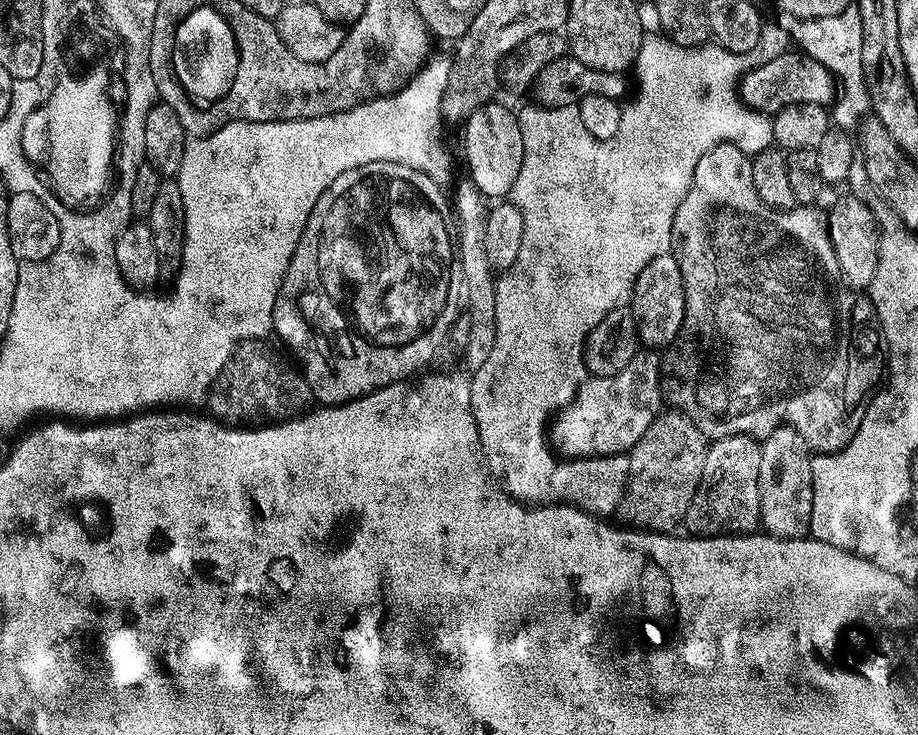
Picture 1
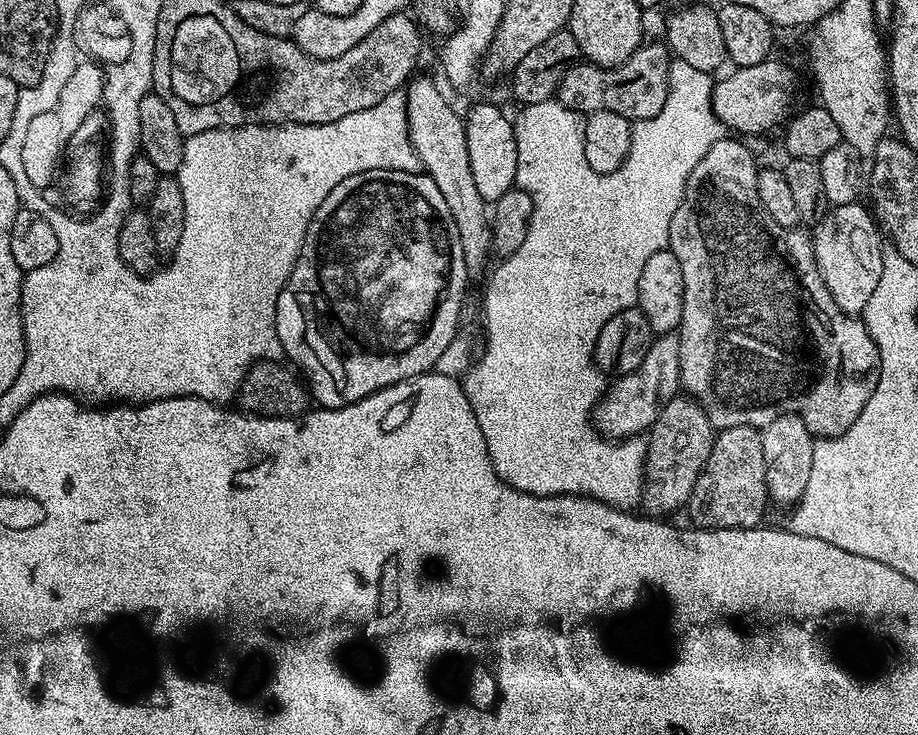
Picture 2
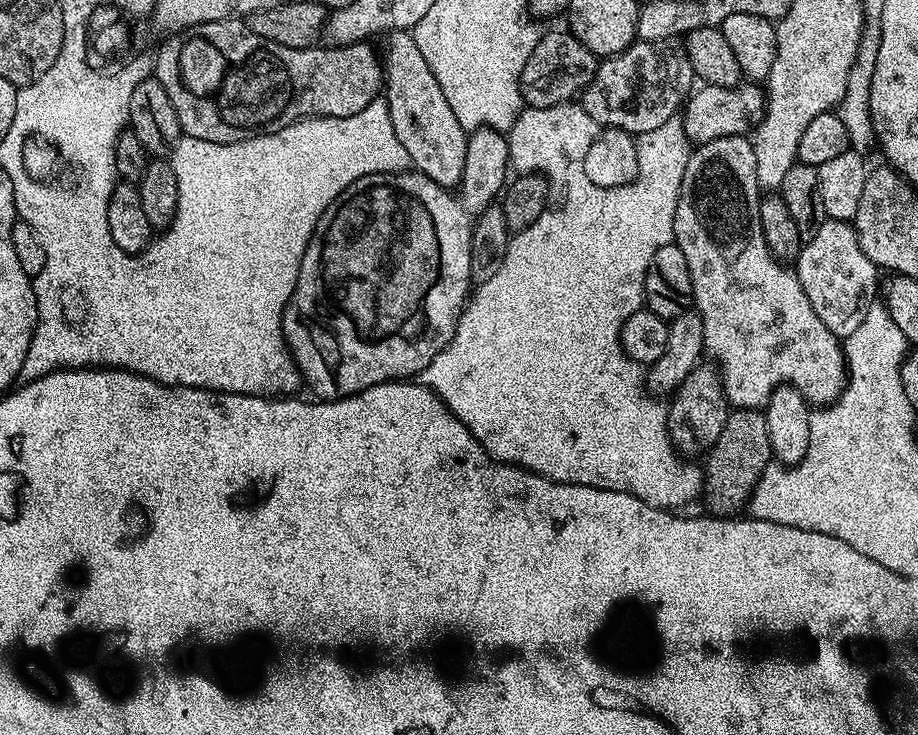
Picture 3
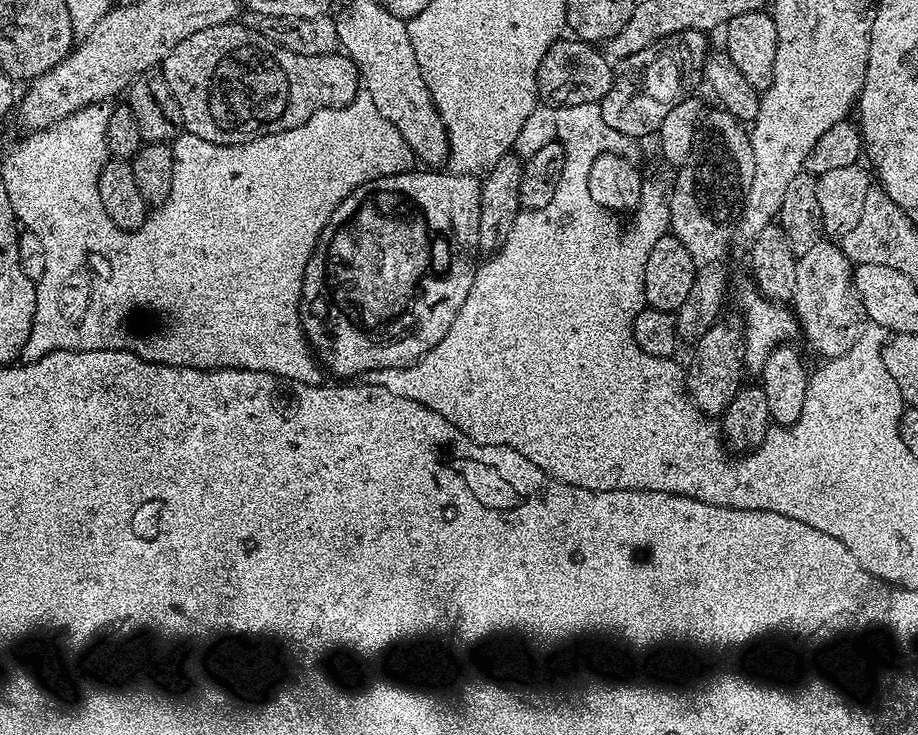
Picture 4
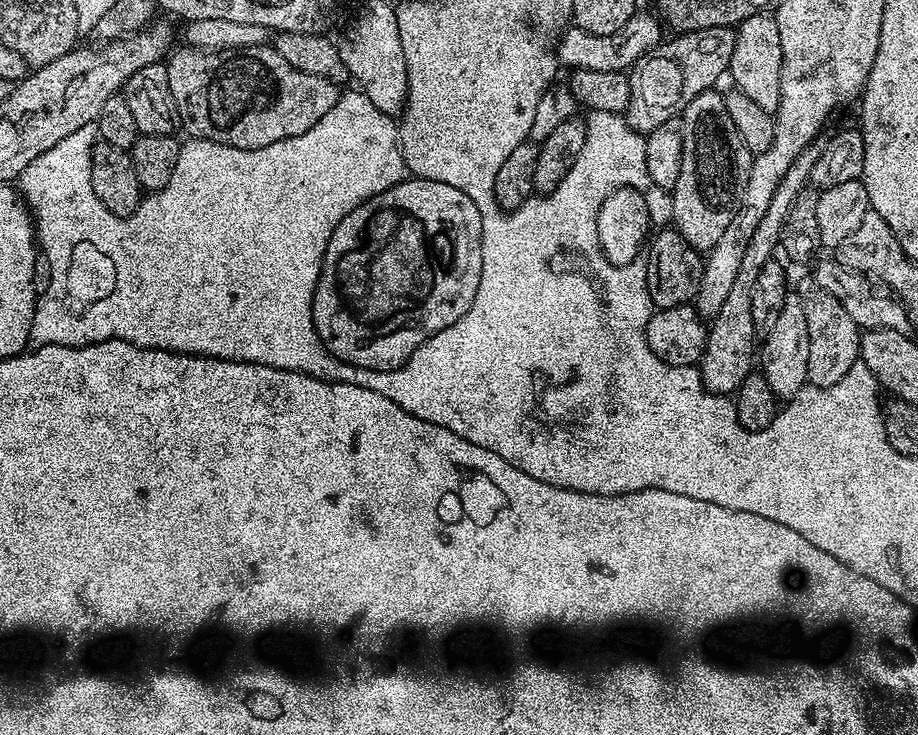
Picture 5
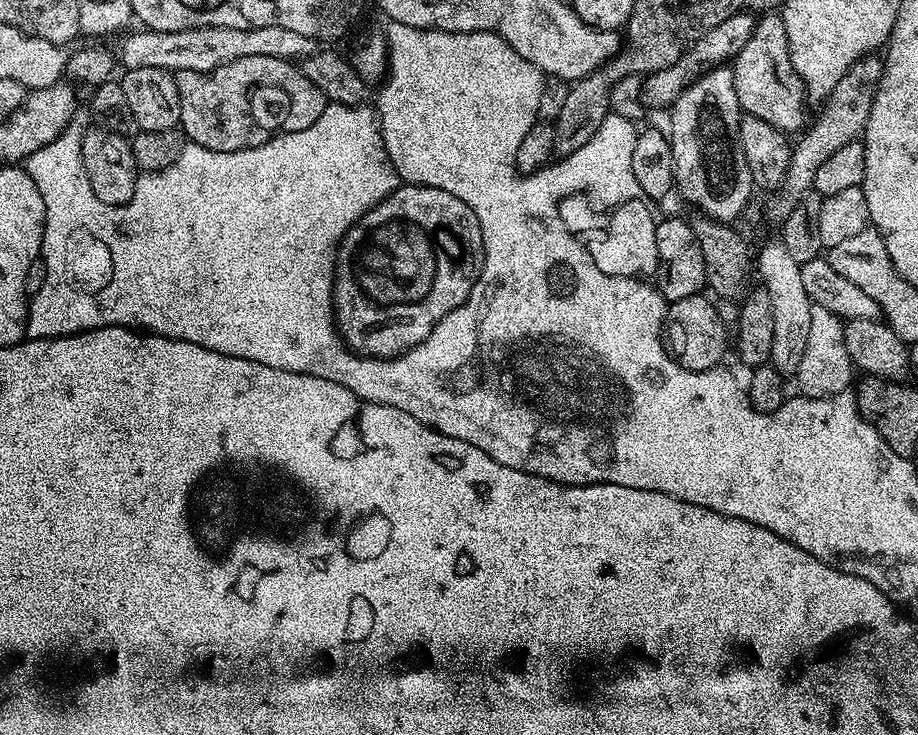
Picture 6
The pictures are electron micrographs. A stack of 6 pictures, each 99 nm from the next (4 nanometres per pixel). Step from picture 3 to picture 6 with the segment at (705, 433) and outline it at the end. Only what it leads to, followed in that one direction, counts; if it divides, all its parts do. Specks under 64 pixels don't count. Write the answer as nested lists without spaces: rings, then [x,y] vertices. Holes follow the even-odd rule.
[[[879,55],[864,56],[838,81],[838,86],[830,90],[830,94],[823,101],[820,113],[813,122],[799,133],[798,139],[792,144],[790,166],[786,170],[784,180],[779,188],[771,193],[772,201],[768,204],[768,216],[776,222],[782,222],[793,210],[800,205],[800,200],[806,193],[814,189],[814,177],[822,162],[827,162],[837,150],[846,146],[846,142],[860,140],[864,135],[864,127],[870,118],[870,106],[874,106],[876,91],[884,73],[884,61]]]

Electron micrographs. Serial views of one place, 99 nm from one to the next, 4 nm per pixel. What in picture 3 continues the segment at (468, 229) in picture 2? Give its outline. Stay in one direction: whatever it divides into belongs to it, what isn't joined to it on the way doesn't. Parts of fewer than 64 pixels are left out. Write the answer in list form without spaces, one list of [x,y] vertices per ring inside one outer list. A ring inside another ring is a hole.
[[[397,30],[387,33],[382,48],[382,63],[384,66],[384,87],[382,89],[383,99],[388,105],[390,122],[394,126],[394,134],[398,134],[398,142],[406,146],[406,154],[411,167],[419,172],[421,176],[438,182],[438,186],[449,190],[455,189],[464,177],[464,167],[468,157],[469,133],[454,118],[454,110],[450,110],[450,102],[446,102],[446,94],[442,94],[442,86],[438,86],[438,78],[430,74],[430,66],[426,66],[426,58],[422,58],[418,46],[414,42],[411,31]]]

